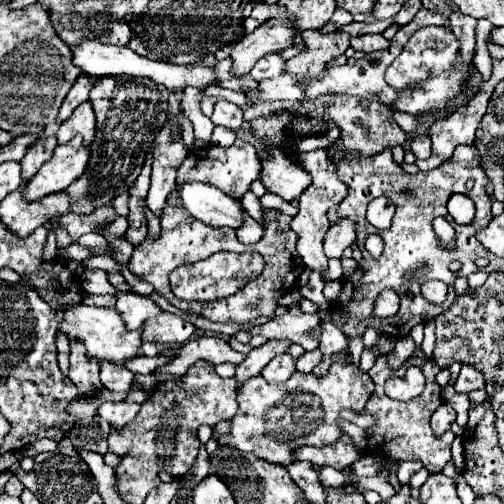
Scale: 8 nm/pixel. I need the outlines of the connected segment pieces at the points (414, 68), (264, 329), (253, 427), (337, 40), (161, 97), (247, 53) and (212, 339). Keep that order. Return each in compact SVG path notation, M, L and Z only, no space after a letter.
M424 27L418 29L408 43L404 45L402 53L392 61L386 69L386 83L398 91L398 99L392 103L396 111L410 113L410 115L432 115L444 113L450 103L462 93L466 81L476 71L474 63L460 65L458 59L460 43L456 35L446 27Z
M284 313L272 321L268 321L266 325L256 325L252 327L252 335L266 335L268 339L288 339L292 343L298 343L304 347L304 351L314 351L318 349L318 339L312 337L312 329L320 323L320 315L318 313L300 313L300 315L292 315L292 313Z
M340 353L338 361L330 365L326 377L316 379L312 373L294 373L284 385L266 385L264 377L252 377L242 383L238 393L238 413L230 419L230 431L218 437L218 445L254 453L260 459L290 465L294 461L292 451L304 445L322 447L334 443L342 429L338 417L342 409L362 411L374 393L374 383L366 373L346 363L346 355Z
M304 31L304 51L292 59L286 61L284 73L292 75L300 83L308 85L308 79L312 77L322 77L324 71L328 69L328 63L342 55L350 45L350 37L346 33L328 33L322 35L320 31Z
M102 77L94 81L90 103L96 113L96 137L90 145L88 171L66 189L72 213L92 213L92 209L112 203L134 185L146 155L152 151L156 133L168 121L168 95L168 89L144 79L140 79L140 85L132 77Z
M286 17L270 19L268 23L260 25L256 31L246 33L230 51L234 77L244 77L256 65L256 61L268 53L278 53L292 45L294 29Z
M204 335L204 337L194 337L190 341L186 341L180 349L180 353L168 363L164 365L162 369L158 369L154 375L156 375L156 381L162 383L162 379L168 379L168 377L178 377L182 375L186 369L190 369L196 361L210 361L214 365L218 363L232 363L232 365L238 365L244 355L234 351L228 341L224 337L218 337L218 335Z

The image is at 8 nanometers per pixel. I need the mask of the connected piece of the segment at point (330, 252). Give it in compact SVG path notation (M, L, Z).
M344 219L338 225L332 225L322 241L324 255L328 259L340 259L344 249L350 247L354 239L356 239L356 223L352 223L350 219Z

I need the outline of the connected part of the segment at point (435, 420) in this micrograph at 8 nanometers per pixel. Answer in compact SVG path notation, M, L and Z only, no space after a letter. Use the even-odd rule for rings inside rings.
M440 405L434 415L432 415L432 421L430 421L430 427L432 431L436 433L436 437L440 437L442 433L446 433L452 425L452 421L456 419L456 411L450 407L450 405Z

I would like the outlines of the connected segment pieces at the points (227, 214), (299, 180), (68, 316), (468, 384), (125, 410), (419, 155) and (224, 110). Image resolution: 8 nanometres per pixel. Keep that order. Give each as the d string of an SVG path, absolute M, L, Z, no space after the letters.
M186 183L178 193L182 199L182 207L206 225L240 229L244 223L242 205L226 195L222 189L206 183Z
M278 151L274 153L274 157L264 159L260 181L264 183L264 187L270 193L292 203L296 197L300 197L304 193L304 189L308 189L310 175L304 169L286 165L286 161L288 159Z
M88 305L68 307L64 311L64 319L62 319L58 331L64 333L70 341L84 343L88 357L98 359L98 361L124 363L124 361L136 357L138 349L142 345L140 331L126 331L126 325L120 319L120 313L116 309L100 309L100 307L88 307Z
M462 365L460 377L458 377L454 389L456 389L458 393L472 393L472 391L482 389L482 387L484 387L484 377L482 377L482 373L480 373L476 367L472 367L472 365Z
M104 403L98 413L102 419L108 419L108 423L116 425L118 429L122 429L130 419L134 419L134 415L140 411L138 403Z
M426 133L414 135L414 139L410 143L410 149L416 155L416 159L428 159L430 153L432 153L432 141L430 141L430 137Z
M218 101L210 119L212 119L214 125L226 127L230 131L238 131L242 127L242 123L244 123L242 109L236 107L234 103L228 103L228 101Z

